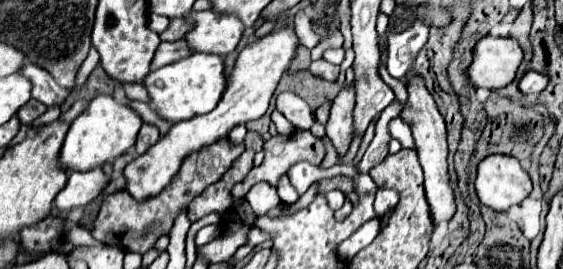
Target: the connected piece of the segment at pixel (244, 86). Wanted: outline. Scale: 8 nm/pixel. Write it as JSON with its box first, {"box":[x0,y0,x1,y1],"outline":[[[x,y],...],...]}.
{"box":[125,25,299,201],"outline":[[[291,25],[273,29],[269,35],[249,41],[237,59],[233,75],[229,77],[227,89],[221,101],[217,103],[217,107],[207,115],[197,115],[195,119],[187,119],[187,123],[175,123],[171,131],[159,139],[157,145],[153,145],[145,155],[137,157],[125,167],[127,191],[133,195],[133,199],[143,201],[143,199],[159,195],[163,187],[169,185],[173,175],[179,171],[185,155],[219,141],[239,123],[247,123],[247,121],[263,117],[281,75],[289,69],[291,61],[297,55],[297,47],[299,47],[299,37]]]}

